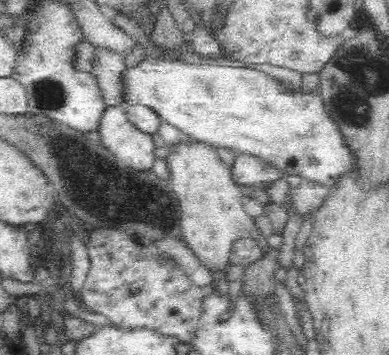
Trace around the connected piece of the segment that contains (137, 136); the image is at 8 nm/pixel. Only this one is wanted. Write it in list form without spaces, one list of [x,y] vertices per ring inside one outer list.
[[[106,107],[97,131],[102,145],[127,166],[144,172],[154,170],[154,138],[129,121],[124,107]]]

